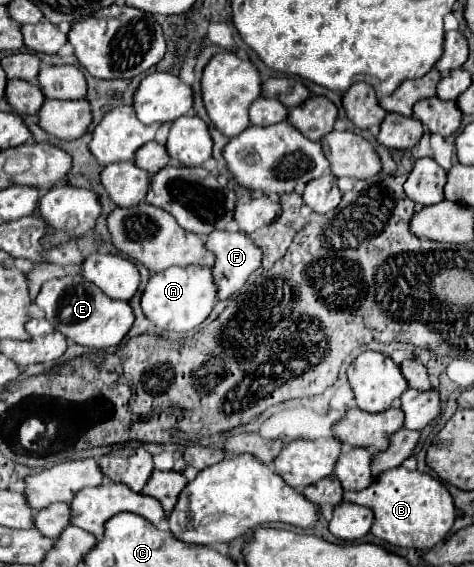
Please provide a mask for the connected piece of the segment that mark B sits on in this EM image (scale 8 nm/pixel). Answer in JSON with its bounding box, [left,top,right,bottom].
[344,466,454,550]

